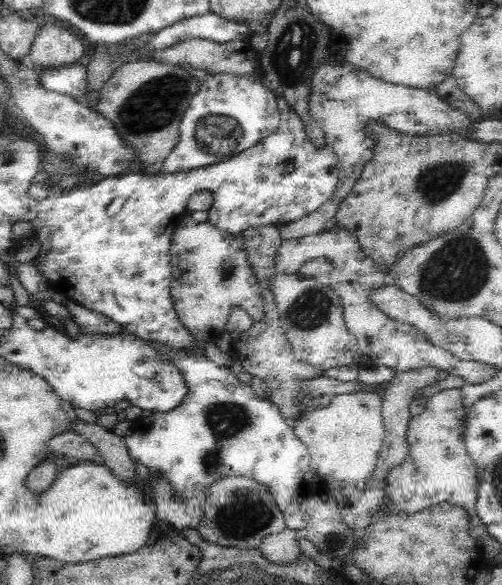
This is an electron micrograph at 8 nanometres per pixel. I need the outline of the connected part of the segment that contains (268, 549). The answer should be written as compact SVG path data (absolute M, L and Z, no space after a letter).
M284 529L278 534L265 536L260 544L248 548L258 550L271 563L293 563L303 554L298 545L302 534L300 530Z

